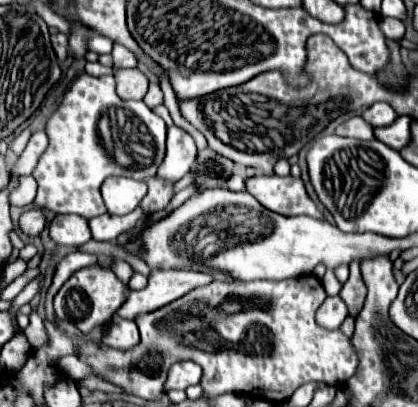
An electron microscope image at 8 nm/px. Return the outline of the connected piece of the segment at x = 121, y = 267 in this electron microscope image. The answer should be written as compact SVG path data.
M115 260L115 262L111 264L111 270L113 270L123 282L129 282L129 278L131 278L131 274L133 274L133 268L131 268L127 262L123 262L123 260Z

